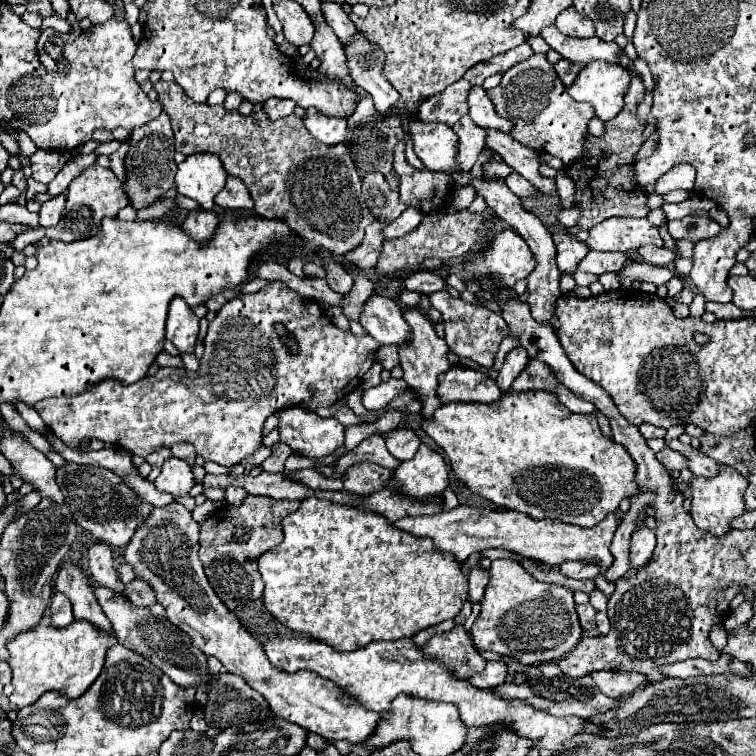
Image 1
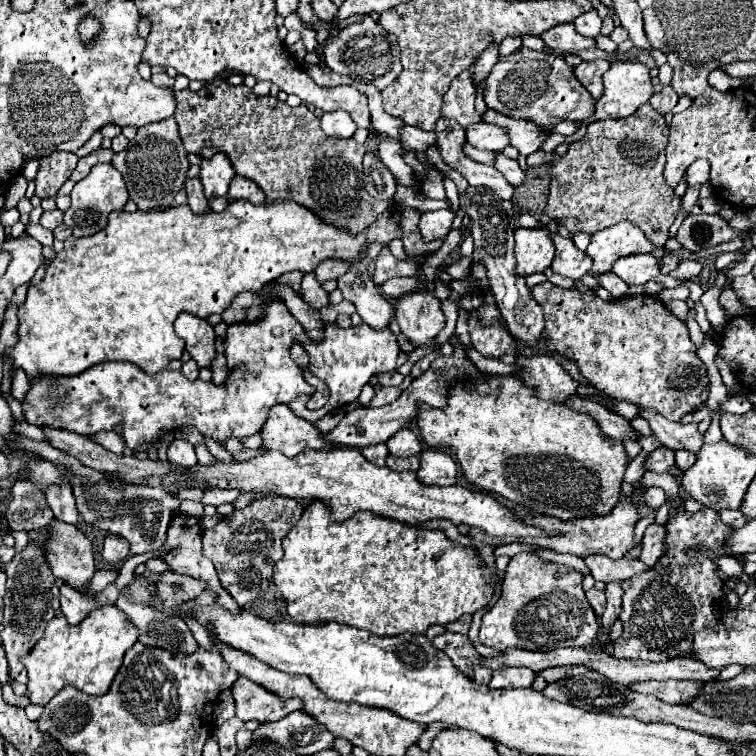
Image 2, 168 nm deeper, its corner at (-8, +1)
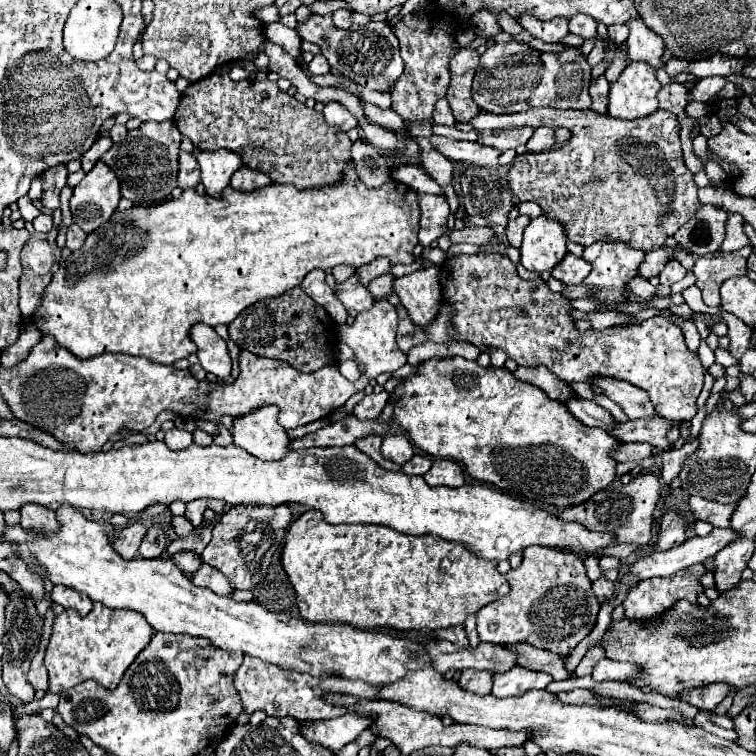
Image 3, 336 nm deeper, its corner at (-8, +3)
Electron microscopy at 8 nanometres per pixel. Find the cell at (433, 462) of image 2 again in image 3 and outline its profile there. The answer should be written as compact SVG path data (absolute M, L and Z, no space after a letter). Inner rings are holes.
M445 458L435 460L433 466L431 466L431 470L423 478L427 480L429 486L451 486L451 488L459 488L465 482L461 464L455 462L455 460L445 460Z

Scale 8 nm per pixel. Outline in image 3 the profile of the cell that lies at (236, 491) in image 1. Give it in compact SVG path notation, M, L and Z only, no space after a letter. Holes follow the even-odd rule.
M195 500L187 504L187 512L185 518L193 524L193 528L199 528L203 524L203 512L207 508L207 500Z

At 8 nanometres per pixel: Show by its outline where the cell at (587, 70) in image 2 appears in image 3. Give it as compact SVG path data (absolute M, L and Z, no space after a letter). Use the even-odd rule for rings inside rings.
M605 76L597 78L595 82L591 82L589 92L591 92L591 98L593 98L591 110L593 110L593 112L599 112L599 114L607 114L607 94L609 94L609 84L607 84Z

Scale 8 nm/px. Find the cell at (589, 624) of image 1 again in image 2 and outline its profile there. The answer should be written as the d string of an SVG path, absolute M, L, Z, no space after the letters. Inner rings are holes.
M591 588L591 590L587 592L587 600L589 600L595 616L601 618L601 614L603 614L603 610L605 610L605 592L601 592L601 590L597 590L597 588Z

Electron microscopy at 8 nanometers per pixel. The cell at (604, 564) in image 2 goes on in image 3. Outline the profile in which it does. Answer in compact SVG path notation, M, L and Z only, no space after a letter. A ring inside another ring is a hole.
M713 528L707 536L693 536L671 550L665 552L655 550L651 556L633 562L629 570L641 580L653 576L673 576L683 568L689 568L693 564L703 564L703 560L713 558L713 554L717 554L731 540L735 540L733 530Z

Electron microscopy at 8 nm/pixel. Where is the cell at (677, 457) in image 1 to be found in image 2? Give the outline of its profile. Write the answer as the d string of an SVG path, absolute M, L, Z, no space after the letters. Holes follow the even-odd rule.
M659 446L645 460L645 468L653 472L669 472L671 468L675 468L675 452L665 446Z

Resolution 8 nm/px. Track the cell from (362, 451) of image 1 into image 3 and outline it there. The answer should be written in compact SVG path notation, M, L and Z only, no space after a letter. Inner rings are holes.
M415 454L407 464L401 466L401 472L405 472L407 476L423 476L429 472L431 464L433 464L433 458L423 456L423 454Z

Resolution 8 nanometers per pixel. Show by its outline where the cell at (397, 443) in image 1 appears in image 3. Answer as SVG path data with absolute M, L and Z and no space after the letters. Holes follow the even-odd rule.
M385 436L383 444L381 444L381 454L383 454L383 458L401 466L413 458L415 450L405 436Z

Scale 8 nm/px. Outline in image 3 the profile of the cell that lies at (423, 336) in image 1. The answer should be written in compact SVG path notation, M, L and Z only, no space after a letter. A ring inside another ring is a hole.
M423 268L413 274L393 280L393 292L407 308L411 320L419 326L427 326L435 320L441 302L439 270Z

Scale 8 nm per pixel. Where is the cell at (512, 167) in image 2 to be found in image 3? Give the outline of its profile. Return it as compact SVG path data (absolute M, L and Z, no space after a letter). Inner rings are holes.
M431 136L431 146L451 162L467 162L467 164L489 166L489 168L499 166L497 158L501 152L495 152L495 148L483 146L479 142L459 142L453 138Z

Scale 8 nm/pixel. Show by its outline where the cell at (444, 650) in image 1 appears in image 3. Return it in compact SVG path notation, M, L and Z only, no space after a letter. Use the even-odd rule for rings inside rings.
M463 670L461 678L459 678L459 686L467 692L485 696L485 694L491 694L493 676L491 676L491 672L483 672L483 670Z

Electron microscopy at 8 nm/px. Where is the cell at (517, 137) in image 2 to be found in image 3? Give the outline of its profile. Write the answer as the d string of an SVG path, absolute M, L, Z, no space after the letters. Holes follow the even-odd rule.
M537 128L531 140L527 142L529 152L545 152L551 150L555 144L555 132L551 128Z

